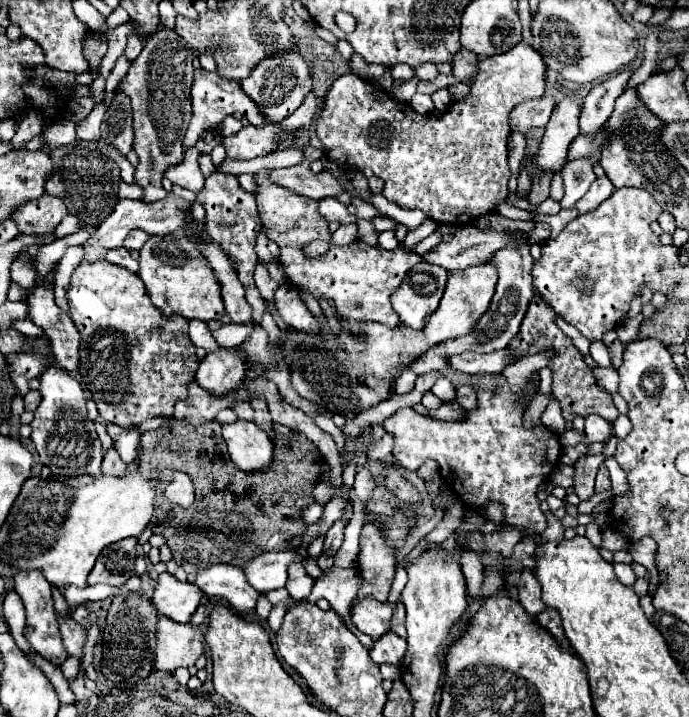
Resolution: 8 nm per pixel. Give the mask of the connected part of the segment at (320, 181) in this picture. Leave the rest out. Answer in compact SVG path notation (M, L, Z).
M308 146L302 164L272 170L270 180L274 180L274 184L278 184L282 188L288 188L296 194L302 194L302 196L308 196L314 200L320 200L326 196L338 196L338 194L342 194L342 188L330 172L316 174L310 170L310 164L322 156L324 156L324 150L316 150L316 148Z

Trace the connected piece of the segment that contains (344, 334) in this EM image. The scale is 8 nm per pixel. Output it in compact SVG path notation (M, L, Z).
M480 264L462 272L452 272L440 306L422 330L406 328L406 324L400 324L398 328L386 328L386 324L370 322L362 324L362 332L354 336L354 332L350 332L350 328L346 328L346 324L342 324L338 318L340 332L332 334L326 316L322 316L322 330L318 334L296 328L284 330L280 334L280 354L290 368L294 390L310 402L318 404L320 400L324 410L332 414L340 412L346 420L354 420L358 412L390 398L394 380L388 378L388 374L402 372L402 368L408 368L436 344L474 332L478 316L482 316L490 306L497 281L498 273L492 264Z

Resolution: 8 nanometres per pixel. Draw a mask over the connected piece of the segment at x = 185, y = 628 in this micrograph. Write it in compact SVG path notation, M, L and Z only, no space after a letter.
M160 616L158 620L158 644L154 668L174 672L178 666L190 668L204 654L204 626L192 626L190 622L178 624Z

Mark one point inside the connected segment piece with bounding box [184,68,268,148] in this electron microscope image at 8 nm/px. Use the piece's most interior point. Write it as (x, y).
(213, 98)

